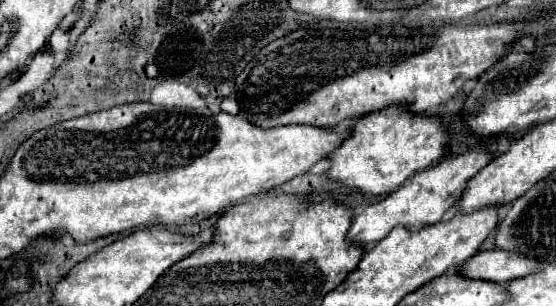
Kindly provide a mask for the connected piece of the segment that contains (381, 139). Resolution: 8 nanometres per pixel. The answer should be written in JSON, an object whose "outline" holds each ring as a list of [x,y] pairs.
{"outline":[[[403,104],[389,106],[385,110],[361,118],[353,126],[353,136],[345,140],[341,148],[329,154],[333,166],[327,174],[369,196],[389,194],[397,190],[415,172],[443,158],[449,142],[451,134],[441,124],[439,116],[413,114]]]}

